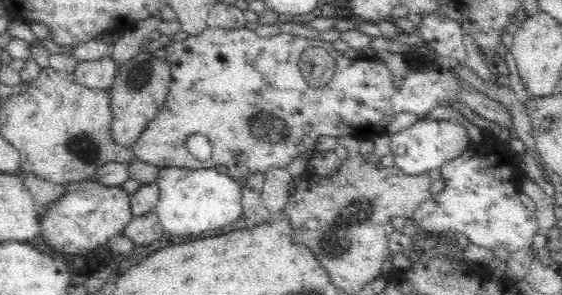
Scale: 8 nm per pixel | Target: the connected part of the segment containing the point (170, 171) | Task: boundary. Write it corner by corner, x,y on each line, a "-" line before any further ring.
160,168
155,180
159,187
159,200
154,206
164,232
175,236
201,236
207,232
219,232
232,228
233,222
242,216
241,183
231,179
220,168

